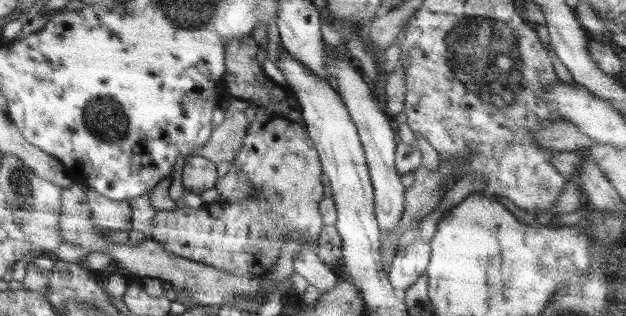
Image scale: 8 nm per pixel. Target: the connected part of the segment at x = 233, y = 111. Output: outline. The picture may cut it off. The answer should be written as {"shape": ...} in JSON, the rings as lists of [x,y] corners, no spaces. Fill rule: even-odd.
{"shape":[[[232,98],[224,112],[224,120],[214,127],[209,141],[198,150],[192,151],[187,158],[201,155],[216,164],[235,159],[250,126],[246,118],[248,106],[248,99]]]}

